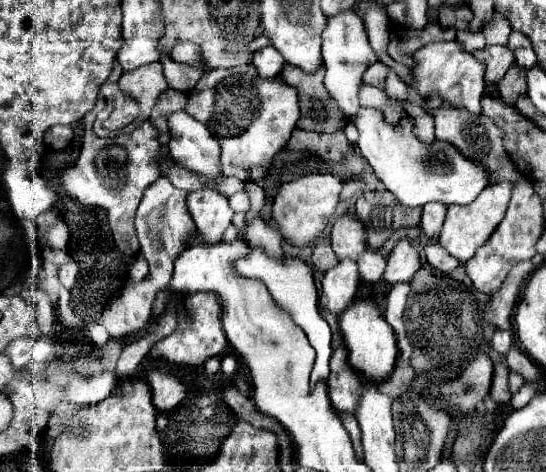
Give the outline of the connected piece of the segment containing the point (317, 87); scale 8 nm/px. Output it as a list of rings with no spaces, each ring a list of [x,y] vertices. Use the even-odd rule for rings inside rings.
[[[286,64],[280,72],[280,78],[298,90],[298,128],[314,132],[336,132],[348,124],[348,118],[342,116],[342,112],[338,112],[336,102],[324,88],[322,66],[316,72],[302,72],[302,68]]]

